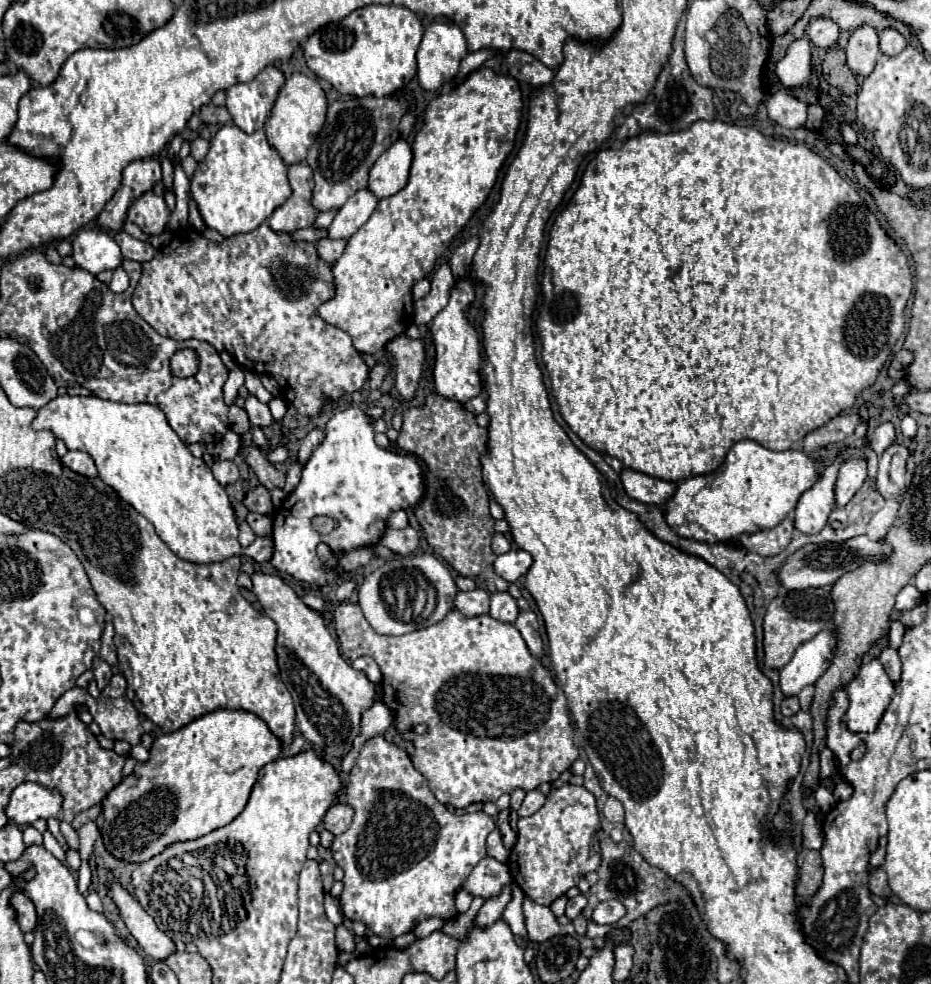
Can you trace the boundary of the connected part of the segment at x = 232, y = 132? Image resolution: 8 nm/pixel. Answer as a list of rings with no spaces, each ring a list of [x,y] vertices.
[[[228,122],[210,140],[206,158],[198,162],[190,180],[192,202],[198,206],[206,226],[218,230],[222,236],[230,238],[234,234],[252,232],[292,194],[286,172],[288,166],[268,144],[264,130],[246,134],[236,124]]]

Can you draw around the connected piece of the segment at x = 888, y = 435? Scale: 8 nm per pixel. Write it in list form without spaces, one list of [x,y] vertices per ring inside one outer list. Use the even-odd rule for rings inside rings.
[[[882,422],[868,438],[872,450],[880,456],[890,444],[894,444],[896,440],[896,430],[894,430],[894,424],[892,422]]]

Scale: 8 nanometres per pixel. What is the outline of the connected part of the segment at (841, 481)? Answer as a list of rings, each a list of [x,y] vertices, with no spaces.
[[[848,460],[842,464],[834,486],[836,508],[842,508],[852,500],[852,496],[862,488],[864,478],[866,478],[866,460]]]

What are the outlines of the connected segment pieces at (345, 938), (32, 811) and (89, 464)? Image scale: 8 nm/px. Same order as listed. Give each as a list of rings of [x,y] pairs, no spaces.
[[[346,926],[336,928],[336,946],[340,952],[354,952],[354,936]]]
[[[22,782],[20,786],[16,786],[12,790],[10,802],[4,808],[4,812],[6,812],[6,816],[12,822],[16,822],[16,824],[22,826],[22,824],[32,824],[38,818],[48,820],[50,816],[58,816],[60,808],[62,808],[62,796],[56,790],[48,790],[48,788],[44,788],[42,784],[36,784],[36,782]]]
[[[66,452],[64,458],[60,458],[60,462],[70,468],[72,472],[80,474],[80,476],[86,476],[86,478],[96,478],[96,466],[94,466],[94,460],[86,454],[86,452]]]

